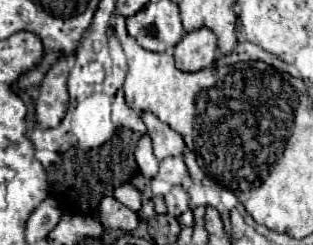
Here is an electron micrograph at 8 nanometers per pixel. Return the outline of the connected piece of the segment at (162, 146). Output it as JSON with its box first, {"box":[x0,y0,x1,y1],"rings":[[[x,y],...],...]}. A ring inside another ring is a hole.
{"box":[141,112,185,160],"rings":[[[141,112],[141,118],[147,126],[147,134],[151,136],[153,152],[157,160],[163,160],[167,156],[179,156],[181,152],[185,152],[183,138],[175,130],[171,130],[167,124],[163,124],[159,118],[155,118],[155,114]]]}

